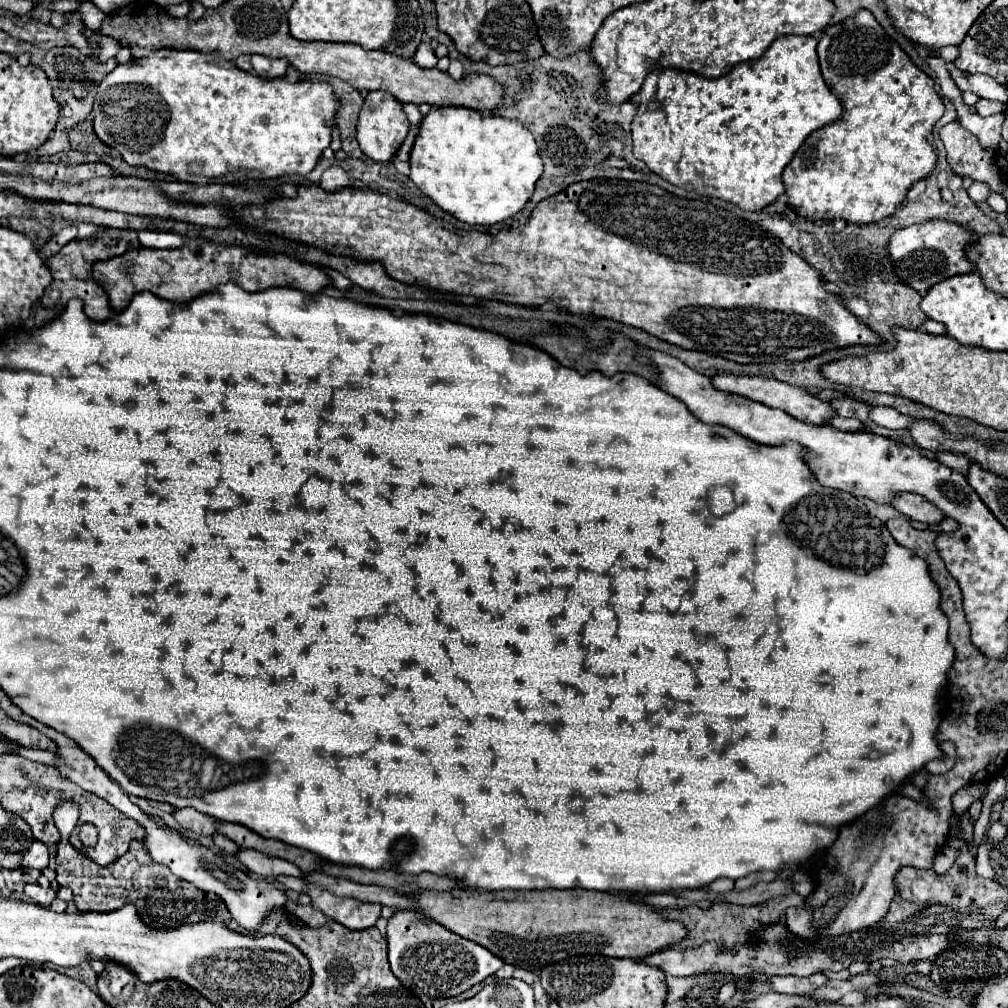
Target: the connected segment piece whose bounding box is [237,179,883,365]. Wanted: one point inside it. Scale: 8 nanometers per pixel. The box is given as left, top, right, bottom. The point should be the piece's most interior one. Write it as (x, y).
(697, 272)

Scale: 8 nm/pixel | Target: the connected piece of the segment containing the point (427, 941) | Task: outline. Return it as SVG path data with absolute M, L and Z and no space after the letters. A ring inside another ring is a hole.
M411 909L397 911L389 919L386 930L389 965L393 975L423 1003L441 997L455 997L481 983L503 965L503 961L485 947L455 935L443 925L429 921L429 917L421 917L421 913Z

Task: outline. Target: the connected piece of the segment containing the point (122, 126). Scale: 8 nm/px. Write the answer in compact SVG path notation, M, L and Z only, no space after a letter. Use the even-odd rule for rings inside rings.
M162 48L133 63L117 65L101 81L93 105L93 125L97 137L117 149L129 165L143 165L173 175L179 181L191 181L189 163L197 159L203 163L203 175L207 179L223 177L227 183L235 184L248 179L309 173L331 143L339 107L341 103L333 87L325 81L265 81L218 55Z

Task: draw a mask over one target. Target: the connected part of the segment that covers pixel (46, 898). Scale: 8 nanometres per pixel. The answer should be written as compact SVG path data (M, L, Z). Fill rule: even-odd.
M25 885L25 895L33 901L33 903L39 903L39 905L51 905L51 901L55 899L55 891L49 887L41 887L41 885Z

